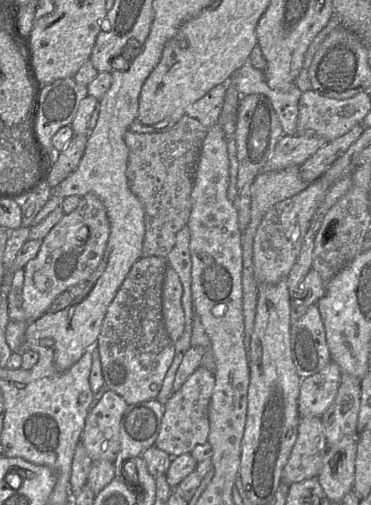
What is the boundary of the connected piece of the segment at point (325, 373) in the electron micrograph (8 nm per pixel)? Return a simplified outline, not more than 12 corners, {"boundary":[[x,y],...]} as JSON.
{"boundary":[[333,360],[302,378],[300,418],[322,417],[334,401],[341,371]]}

